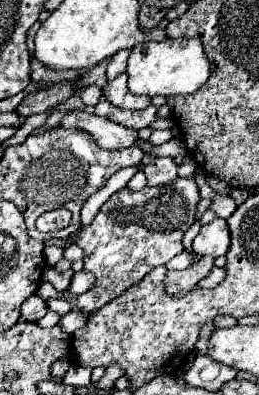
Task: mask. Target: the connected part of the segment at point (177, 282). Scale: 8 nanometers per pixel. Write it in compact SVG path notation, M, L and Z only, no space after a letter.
M206 255L194 267L188 267L182 271L168 271L166 281L164 281L166 293L172 297L188 295L192 289L198 287L198 281L204 279L212 267L214 267L214 259Z

